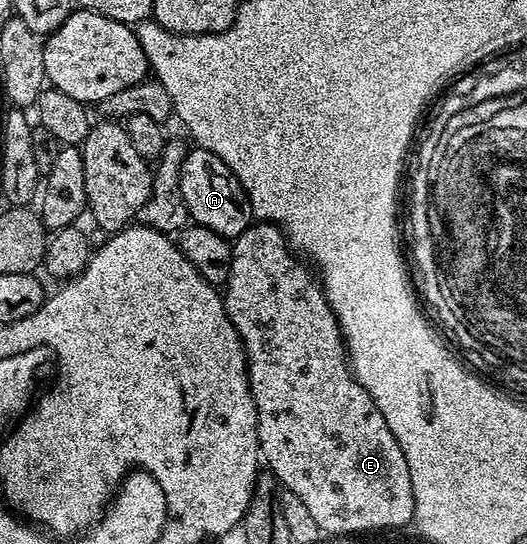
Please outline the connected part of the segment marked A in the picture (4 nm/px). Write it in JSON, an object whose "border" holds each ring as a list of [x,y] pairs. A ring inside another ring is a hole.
{"border":[[[200,146],[187,150],[184,161],[180,165],[180,193],[184,197],[184,205],[188,205],[191,220],[197,226],[212,229],[212,233],[220,233],[220,237],[231,241],[237,239],[252,222],[250,202],[232,169],[220,161],[212,153]]]}

